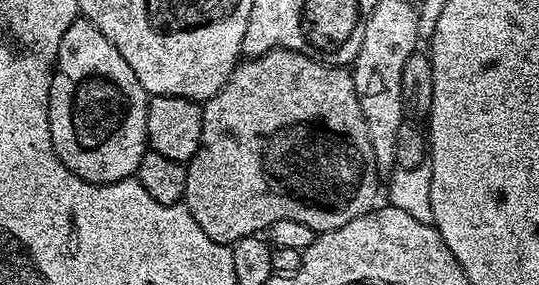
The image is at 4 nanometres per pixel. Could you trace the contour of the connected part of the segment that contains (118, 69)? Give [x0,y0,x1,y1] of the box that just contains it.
[47,18,149,184]

